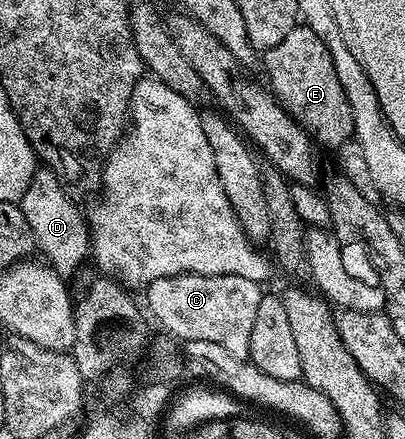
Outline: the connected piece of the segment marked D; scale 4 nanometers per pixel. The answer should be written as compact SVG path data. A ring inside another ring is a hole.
M48 167L38 168L37 174L31 179L27 191L19 202L23 215L27 219L27 227L33 232L33 243L36 252L59 276L69 279L86 260L91 257L91 242L86 214L80 209L67 192L60 177Z

